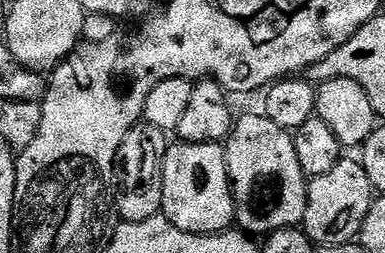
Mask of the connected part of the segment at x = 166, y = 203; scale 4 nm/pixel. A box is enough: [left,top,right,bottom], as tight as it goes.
[162,143,236,236]

